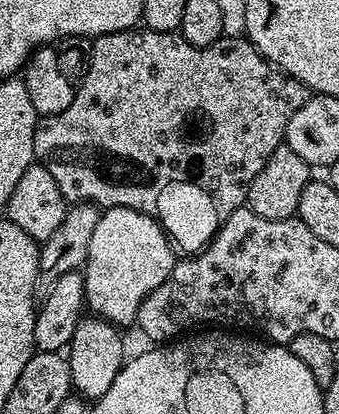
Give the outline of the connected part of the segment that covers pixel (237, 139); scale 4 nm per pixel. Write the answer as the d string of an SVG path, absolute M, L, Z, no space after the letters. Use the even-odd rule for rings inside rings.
M132 29L118 31L108 35L100 35L91 47L91 60L87 63L87 72L83 80L78 80L75 96L65 109L56 115L45 115L38 120L33 137L33 149L38 162L42 163L61 189L63 196L72 204L93 203L100 209L108 207L128 207L143 211L146 215L154 215L159 220L160 227L167 232L172 244L180 252L198 253L210 243L211 239L221 229L221 225L247 202L249 185L261 169L265 169L265 161L273 157L273 149L277 149L285 139L289 117L305 105L309 98L309 88L293 76L279 70L274 63L261 54L250 39L246 37L224 37L213 45L198 47L189 45L183 36L171 32L155 32L148 29Z

